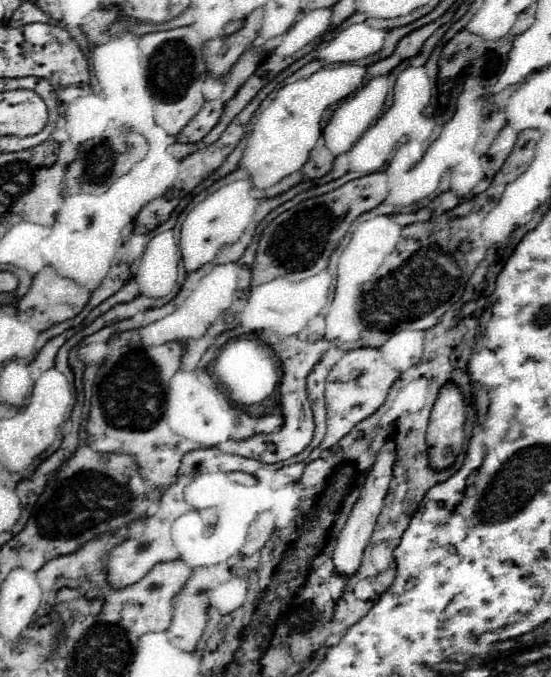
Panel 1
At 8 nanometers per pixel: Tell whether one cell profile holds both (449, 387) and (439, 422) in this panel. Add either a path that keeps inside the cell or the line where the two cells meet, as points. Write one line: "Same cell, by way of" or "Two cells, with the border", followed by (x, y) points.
Same cell, by way of (453, 408), (442, 421)

